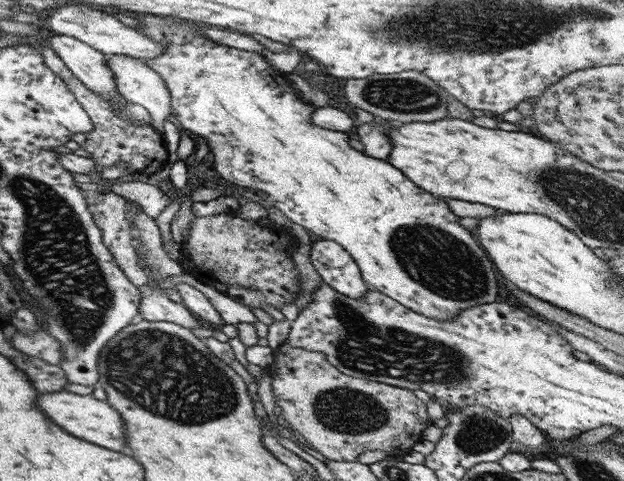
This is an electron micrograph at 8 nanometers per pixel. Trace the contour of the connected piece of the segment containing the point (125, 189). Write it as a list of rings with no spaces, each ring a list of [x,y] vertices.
[[[140,180],[113,184],[111,190],[129,201],[136,202],[141,210],[154,220],[173,201],[171,195],[164,193],[156,185]]]

